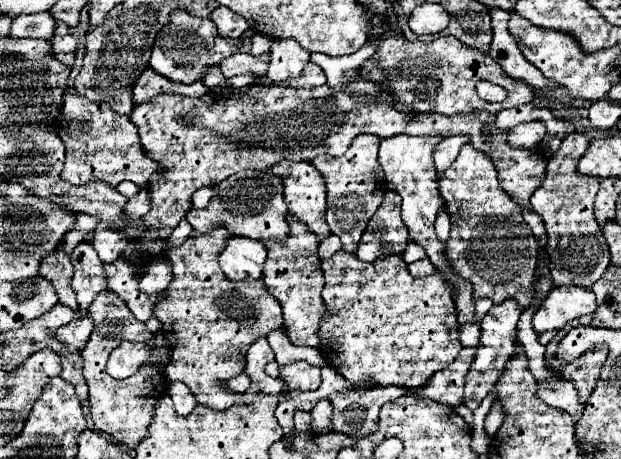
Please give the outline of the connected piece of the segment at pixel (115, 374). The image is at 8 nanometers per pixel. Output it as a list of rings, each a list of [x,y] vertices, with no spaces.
[[[155,335],[151,343],[131,343],[123,341],[109,357],[107,373],[113,379],[127,379],[137,373],[143,365],[155,365],[159,371],[165,371],[165,365],[171,361],[171,349],[163,335]]]

